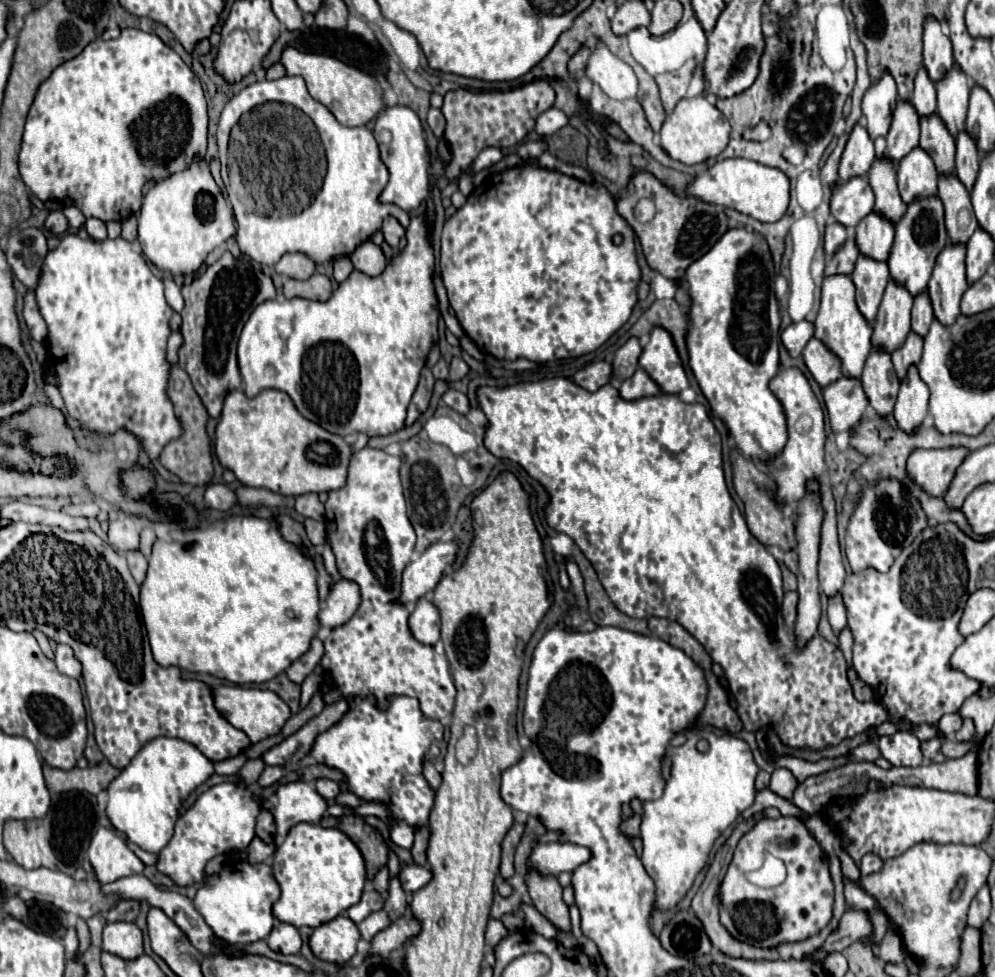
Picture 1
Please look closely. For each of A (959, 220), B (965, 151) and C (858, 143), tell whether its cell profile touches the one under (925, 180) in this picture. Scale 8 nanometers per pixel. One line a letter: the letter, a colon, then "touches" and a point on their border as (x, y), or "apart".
A: touches (936, 186)
B: apart
C: apart

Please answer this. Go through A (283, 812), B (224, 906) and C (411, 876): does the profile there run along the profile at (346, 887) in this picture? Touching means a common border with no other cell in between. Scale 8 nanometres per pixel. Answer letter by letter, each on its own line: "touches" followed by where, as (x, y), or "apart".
A: touches (295, 826)
B: touches (279, 889)
C: apart

